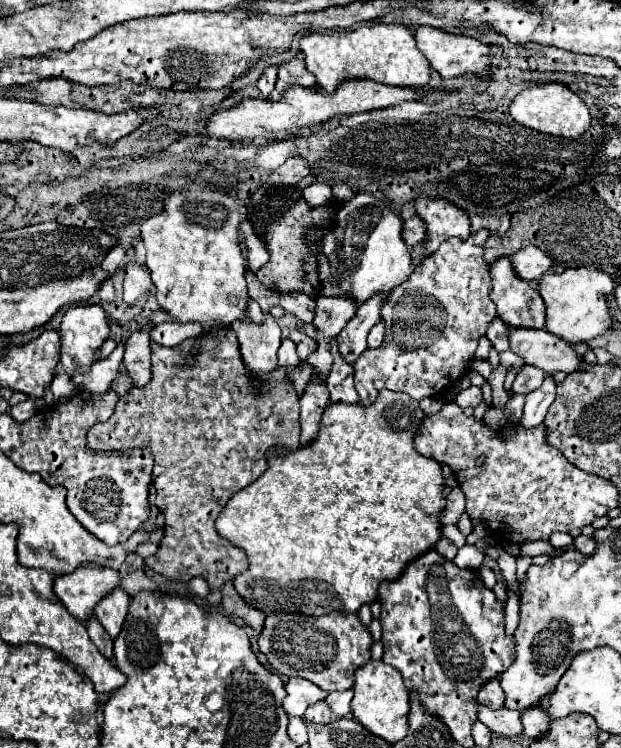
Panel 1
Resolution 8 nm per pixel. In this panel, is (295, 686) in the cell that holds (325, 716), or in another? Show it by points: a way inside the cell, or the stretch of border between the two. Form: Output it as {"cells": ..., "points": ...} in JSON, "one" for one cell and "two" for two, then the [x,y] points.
{"cells":"two","points":[[304,717],[307,708],[311,704],[314,704],[315,702],[325,701]]}

